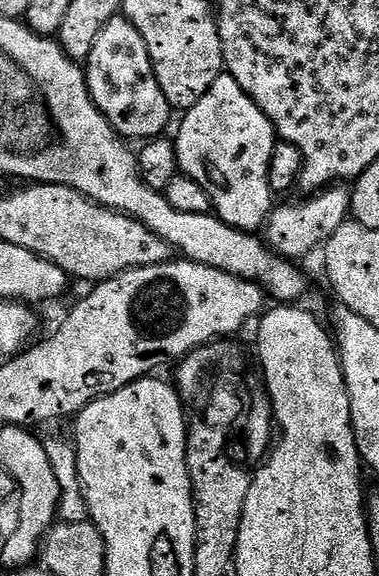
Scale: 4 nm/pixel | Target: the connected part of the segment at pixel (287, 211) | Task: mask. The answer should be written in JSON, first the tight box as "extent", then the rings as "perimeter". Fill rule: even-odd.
{"extent":[264,184,350,260],"perimeter":[[[334,184],[306,196],[303,202],[286,202],[275,205],[264,225],[264,241],[276,254],[291,260],[299,260],[305,254],[321,247],[350,214],[350,190],[345,185]]]}

